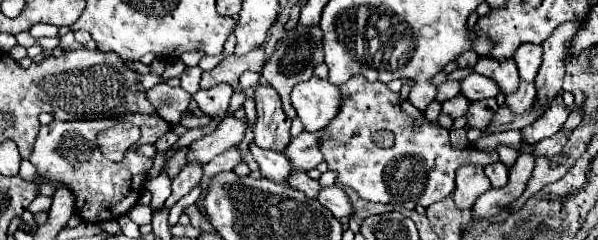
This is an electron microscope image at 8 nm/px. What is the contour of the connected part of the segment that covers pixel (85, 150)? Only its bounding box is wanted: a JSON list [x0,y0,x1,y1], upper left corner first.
[29,119,151,222]

